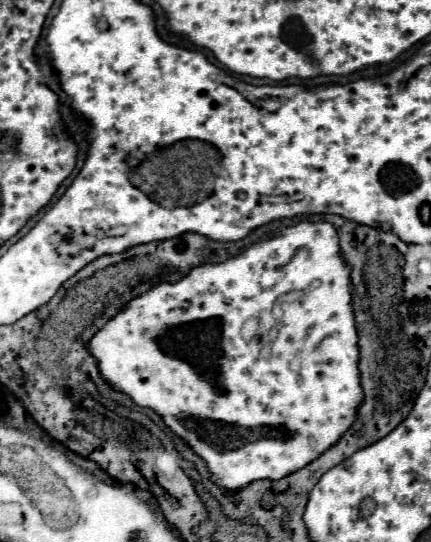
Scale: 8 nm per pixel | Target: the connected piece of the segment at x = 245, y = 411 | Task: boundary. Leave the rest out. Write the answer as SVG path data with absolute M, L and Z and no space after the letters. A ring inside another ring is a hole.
M318 219L318 221L300 221L290 227L280 227L268 237L262 237L250 245L246 245L236 257L226 259L224 263L206 263L192 267L180 281L170 283L170 281L160 281L140 297L132 299L120 313L116 313L112 319L108 319L86 343L88 353L96 359L98 369L102 379L116 391L126 393L136 405L140 407L150 407L156 411L162 421L180 437L184 443L204 459L206 469L212 473L212 481L226 489L228 493L236 493L238 489L248 487L252 481L258 479L268 479L268 481L278 481L290 473L300 471L314 459L318 459L326 449L336 445L336 441L352 427L356 421L356 409L360 407L360 401L364 401L364 391L360 389L360 347L356 345L358 333L356 333L356 319L352 313L352 283L350 283L350 273L352 265L344 261L344 255L340 253L340 237L334 229L332 223ZM304 289L306 293L300 297L300 303L288 303L284 317L278 325L278 337L274 343L264 343L258 337L246 341L242 337L242 325L250 317L260 317L264 311L270 311L274 301L290 291Z

